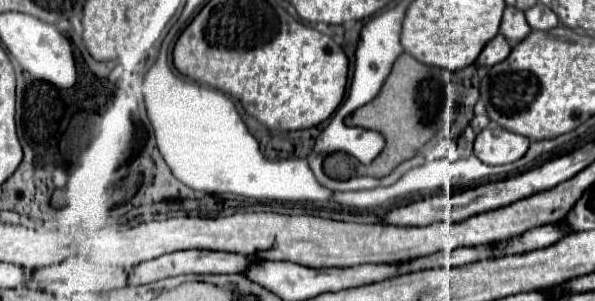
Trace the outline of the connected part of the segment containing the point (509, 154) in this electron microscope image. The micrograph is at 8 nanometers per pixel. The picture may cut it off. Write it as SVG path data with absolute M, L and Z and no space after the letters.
M486 127L474 139L474 155L486 165L506 165L518 161L528 151L530 141L502 127Z

